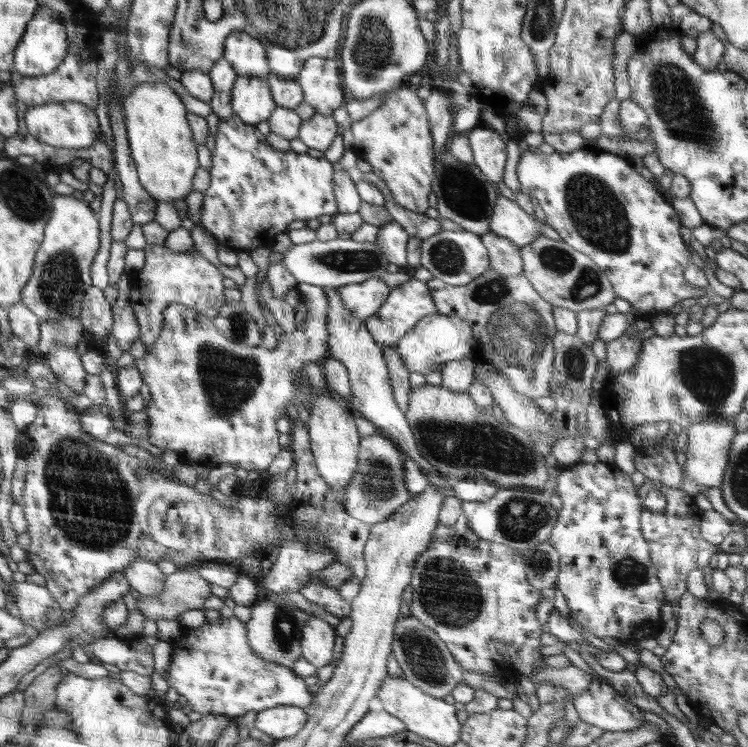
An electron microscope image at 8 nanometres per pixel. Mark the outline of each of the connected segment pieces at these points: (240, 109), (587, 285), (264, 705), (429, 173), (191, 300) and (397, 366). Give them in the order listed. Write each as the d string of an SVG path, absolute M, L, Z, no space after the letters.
M237 75L231 92L232 112L242 122L257 125L277 107L267 81L268 76Z
M540 235L530 244L521 247L521 255L523 275L552 306L577 313L581 310L599 309L614 302L615 292L606 275L597 270L589 256L574 251L564 241Z
M235 616L220 617L214 622L206 619L205 624L198 628L184 630L184 635L174 643L174 652L169 671L165 676L170 688L174 688L180 696L187 699L188 709L202 715L221 714L242 718L249 710L260 712L278 705L298 706L305 709L312 700L313 694L308 691L304 679L291 668L276 664L255 655L248 646L247 623Z
M408 86L391 91L378 110L353 124L352 133L354 154L372 166L372 172L388 186L396 204L408 211L425 213L429 207L436 155L423 100Z
M164 245L146 247L144 267L135 273L127 273L126 278L128 301L135 309L136 320L142 329L140 340L147 347L156 342L163 327L163 310L172 303L183 304L208 318L216 318L226 302L222 280L222 273L200 251L174 252Z
M382 346L382 354L386 360L388 374L392 386L393 398L397 406L404 412L408 411L408 393L411 387L409 384L409 371L402 363L402 357L396 351L397 346Z

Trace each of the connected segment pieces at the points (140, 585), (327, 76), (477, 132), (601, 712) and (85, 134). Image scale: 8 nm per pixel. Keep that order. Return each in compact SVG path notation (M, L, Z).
M139 558L124 569L130 586L142 596L158 596L163 591L165 574L160 567L149 560Z
M309 58L295 80L303 90L303 102L312 106L318 114L330 116L348 99L340 66L334 59Z
M478 127L466 133L472 149L474 165L494 183L503 181L506 165L506 142L493 128Z
M593 680L586 692L573 696L573 704L579 721L605 731L634 730L646 721L640 713L641 708L600 680Z
M64 101L35 106L27 110L25 116L28 132L40 142L52 145L54 148L87 149L96 142L96 139L99 139L100 116L94 113L93 108L81 102Z

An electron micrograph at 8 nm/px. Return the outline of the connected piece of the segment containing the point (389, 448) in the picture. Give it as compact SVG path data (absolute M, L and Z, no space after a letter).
M380 429L370 437L360 438L357 469L352 480L344 486L344 501L341 503L346 513L370 526L386 520L410 500L408 489L403 485L408 458L395 445Z

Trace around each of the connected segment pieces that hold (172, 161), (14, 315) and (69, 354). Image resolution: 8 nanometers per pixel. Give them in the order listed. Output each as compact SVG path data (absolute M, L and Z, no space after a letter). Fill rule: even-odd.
M162 80L144 81L127 94L123 100L125 127L134 166L136 167L140 184L156 202L170 203L172 208L175 200L183 199L193 191L192 180L199 169L197 142L187 121L187 111L184 108L180 95L172 86Z
M21 300L6 311L13 335L18 336L33 352L41 333L39 318Z
M51 344L55 349L50 351L43 361L60 381L68 388L72 388L76 395L82 395L87 373L82 367L81 357L77 354L76 347Z

